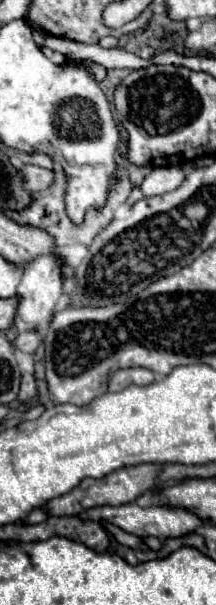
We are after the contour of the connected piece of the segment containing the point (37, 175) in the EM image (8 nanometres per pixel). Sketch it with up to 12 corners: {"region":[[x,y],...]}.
{"region":[[19,166],[31,192],[47,190],[53,172],[39,166]]}

